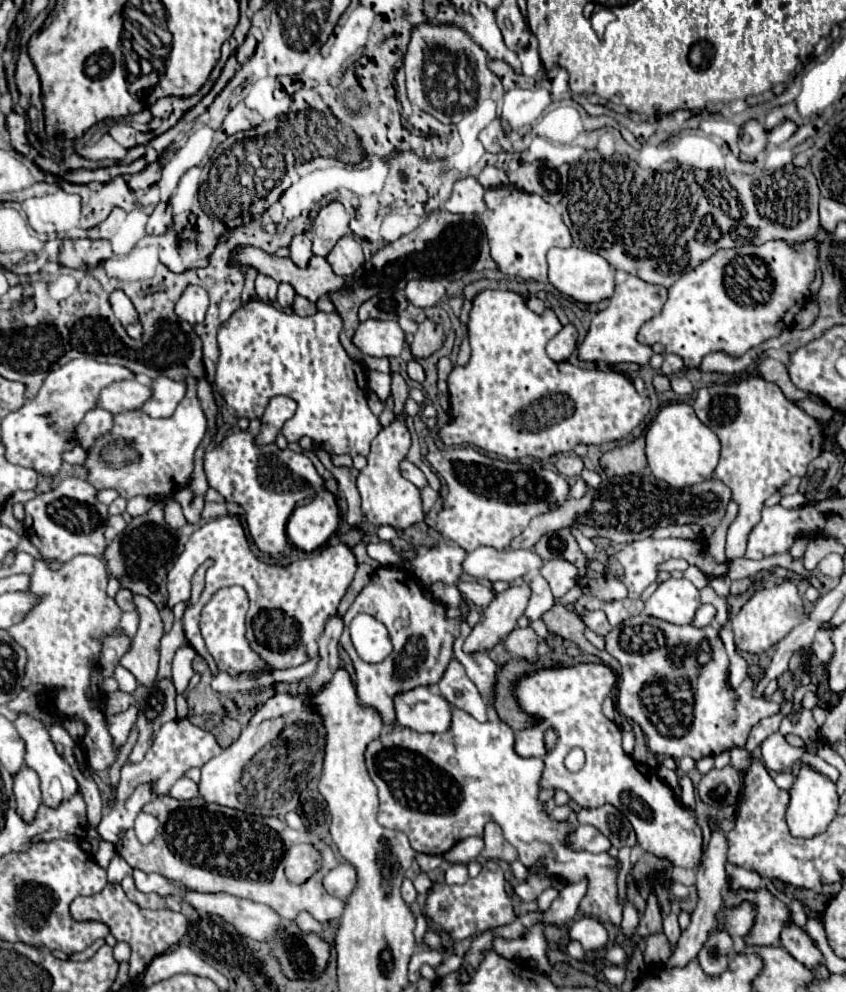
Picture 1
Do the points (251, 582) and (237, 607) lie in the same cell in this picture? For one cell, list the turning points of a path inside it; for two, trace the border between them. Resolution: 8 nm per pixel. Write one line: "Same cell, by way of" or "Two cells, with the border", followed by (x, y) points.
Two cells, with the border (220, 672), (200, 632), (200, 614), (203, 607), (219, 589), (241, 586), (247, 592), (250, 603), (246, 614), (246, 621)

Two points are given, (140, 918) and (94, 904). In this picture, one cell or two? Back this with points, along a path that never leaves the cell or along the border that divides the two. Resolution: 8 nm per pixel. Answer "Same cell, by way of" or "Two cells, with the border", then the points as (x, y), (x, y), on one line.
Same cell, by way of (118, 907)

